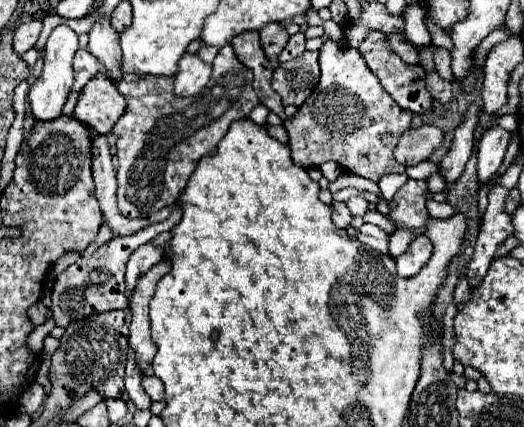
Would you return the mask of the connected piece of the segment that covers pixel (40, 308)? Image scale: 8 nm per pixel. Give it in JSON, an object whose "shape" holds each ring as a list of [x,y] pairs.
{"shape":[[[37,303],[37,305],[33,305],[33,309],[29,309],[29,319],[33,321],[33,325],[41,325],[45,321],[47,313],[49,313],[49,309],[43,303]]]}

